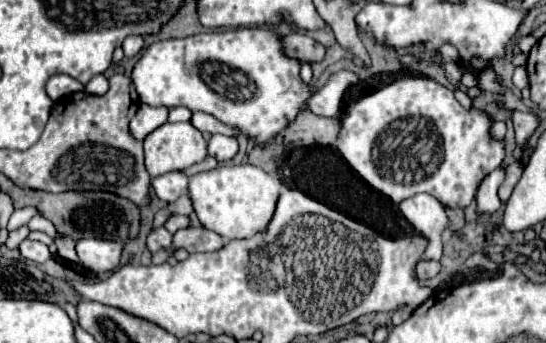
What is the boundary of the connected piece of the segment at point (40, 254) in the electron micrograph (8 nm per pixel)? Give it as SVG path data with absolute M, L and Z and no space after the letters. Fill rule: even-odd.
M25 239L25 241L21 243L19 251L21 251L21 255L23 255L25 259L31 259L31 261L35 261L35 263L45 263L47 259L51 259L51 253L49 253L47 245L45 245L45 243L39 243L39 241L29 241L29 239Z

